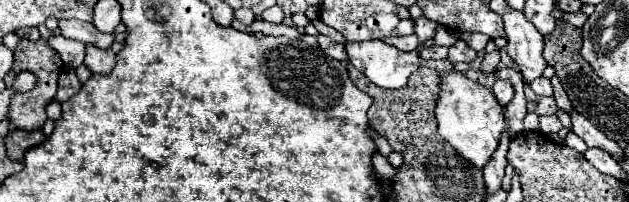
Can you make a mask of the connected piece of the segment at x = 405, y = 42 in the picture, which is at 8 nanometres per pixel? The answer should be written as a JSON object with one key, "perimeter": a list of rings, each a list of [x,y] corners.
{"perimeter":[[[410,34],[410,36],[398,36],[398,38],[392,38],[392,40],[388,38],[388,42],[394,44],[394,46],[398,46],[400,50],[406,50],[406,52],[408,52],[408,50],[412,52],[412,50],[418,48],[418,38],[416,38],[416,34]]]}

